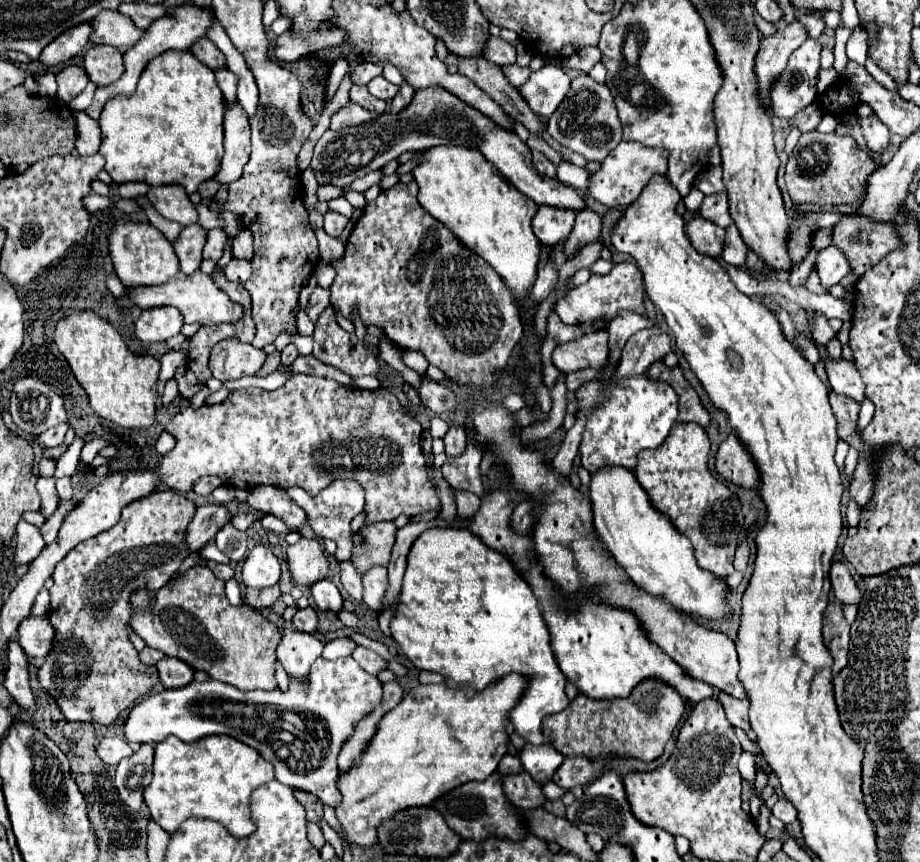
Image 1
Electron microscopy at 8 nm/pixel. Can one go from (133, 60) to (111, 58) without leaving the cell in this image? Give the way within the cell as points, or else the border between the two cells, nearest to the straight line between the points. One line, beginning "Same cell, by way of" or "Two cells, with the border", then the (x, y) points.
Two cells, with the border (98, 88), (104, 88), (113, 85), (115, 82), (118, 82), (121, 79), (121, 76), (125, 73), (125, 67), (123, 64), (123, 51)

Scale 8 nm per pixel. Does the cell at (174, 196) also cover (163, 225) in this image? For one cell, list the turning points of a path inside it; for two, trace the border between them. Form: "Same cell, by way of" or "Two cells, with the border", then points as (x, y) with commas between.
Two cells, with the border (146, 196), (152, 207), (162, 217), (179, 223), (183, 228)

